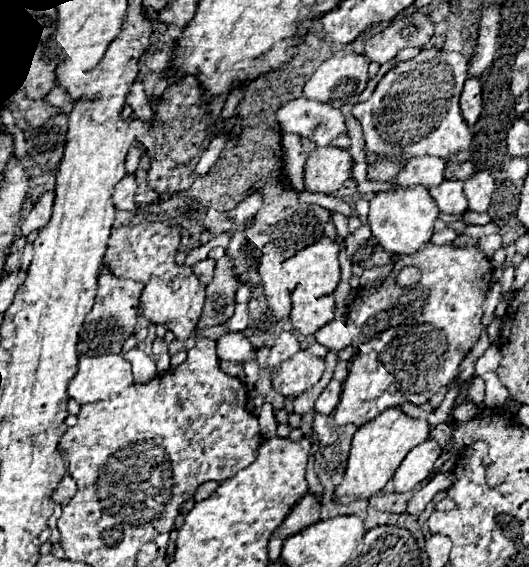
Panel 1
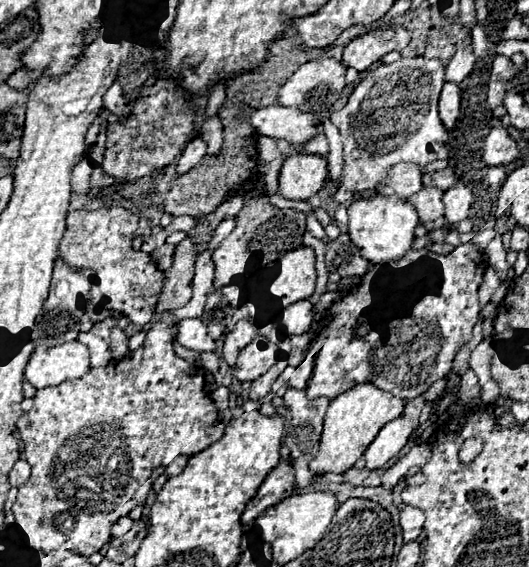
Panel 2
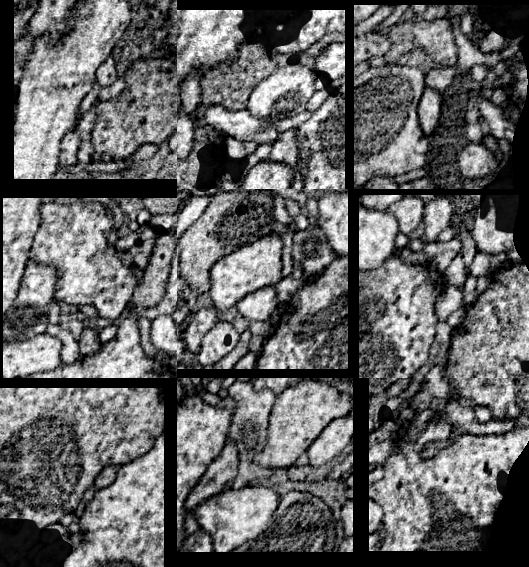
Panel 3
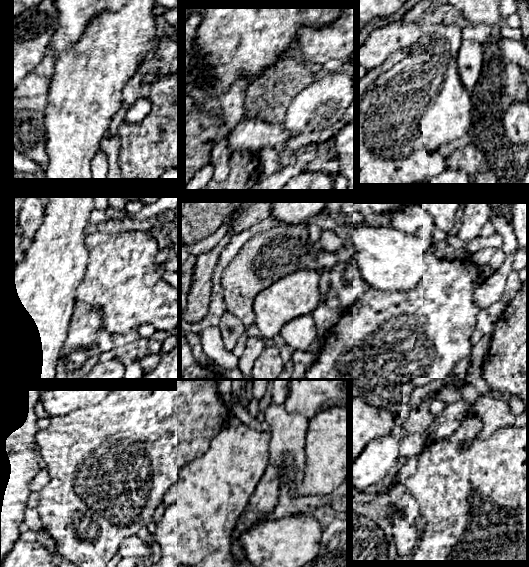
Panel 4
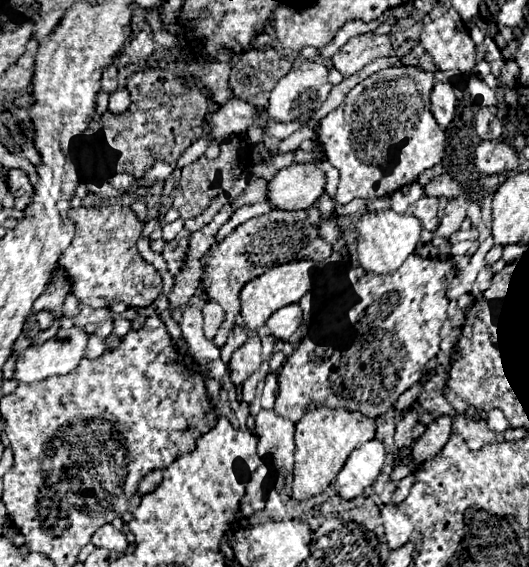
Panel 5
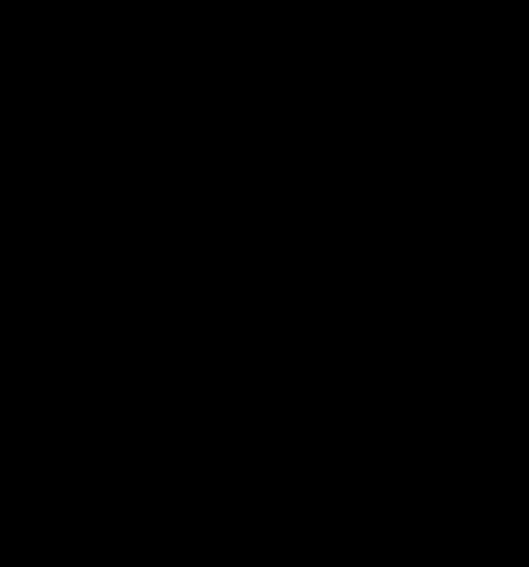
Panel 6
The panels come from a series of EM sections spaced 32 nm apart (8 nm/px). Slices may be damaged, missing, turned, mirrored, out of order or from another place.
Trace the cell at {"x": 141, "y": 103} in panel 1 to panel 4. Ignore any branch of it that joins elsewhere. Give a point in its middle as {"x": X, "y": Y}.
{"x": 132, "y": 91}

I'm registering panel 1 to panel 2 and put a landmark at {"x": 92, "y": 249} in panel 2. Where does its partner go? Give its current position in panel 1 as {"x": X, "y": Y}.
{"x": 134, "y": 263}

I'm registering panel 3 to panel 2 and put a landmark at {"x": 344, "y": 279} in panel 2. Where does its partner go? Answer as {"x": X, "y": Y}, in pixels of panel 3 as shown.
{"x": 309, "y": 269}

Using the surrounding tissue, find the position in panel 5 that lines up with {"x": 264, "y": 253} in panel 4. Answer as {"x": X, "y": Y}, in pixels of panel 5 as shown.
{"x": 261, "y": 239}

